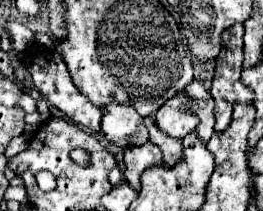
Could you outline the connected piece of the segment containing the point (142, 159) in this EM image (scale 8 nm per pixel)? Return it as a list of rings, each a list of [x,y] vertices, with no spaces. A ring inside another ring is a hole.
[[[147,142],[145,146],[139,148],[129,148],[125,150],[125,170],[123,176],[129,182],[129,186],[133,186],[133,190],[139,192],[141,188],[141,174],[147,170],[147,166],[161,166],[163,164],[163,156],[161,150],[157,150],[155,144]]]

